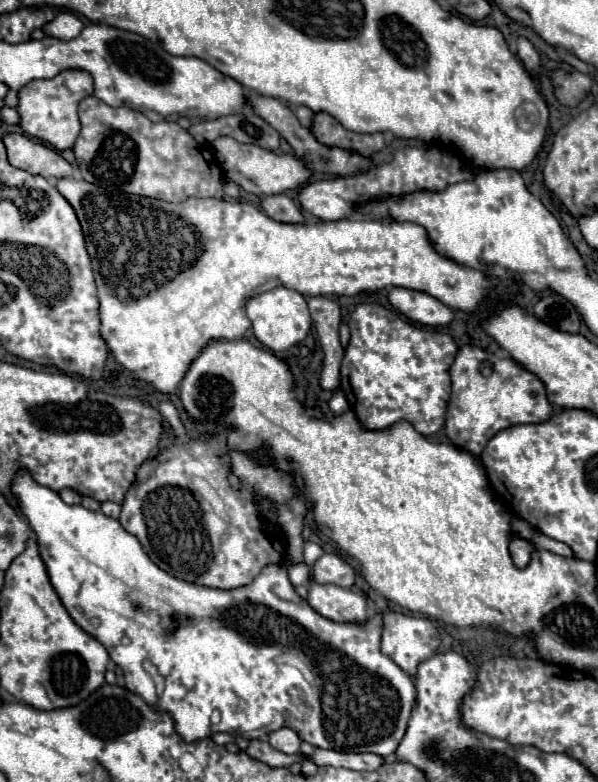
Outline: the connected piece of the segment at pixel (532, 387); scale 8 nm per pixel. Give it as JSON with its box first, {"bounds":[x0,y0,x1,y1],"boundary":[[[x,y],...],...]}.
{"bounds":[445,346,551,456],"boundary":[[[461,346],[451,374],[451,400],[447,404],[445,434],[455,448],[479,456],[485,444],[501,430],[515,424],[537,424],[551,416],[543,382],[509,356],[497,356],[477,346]]]}

